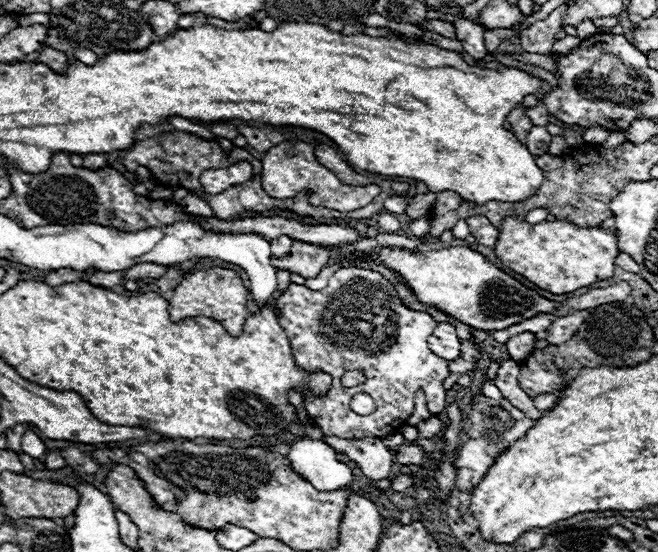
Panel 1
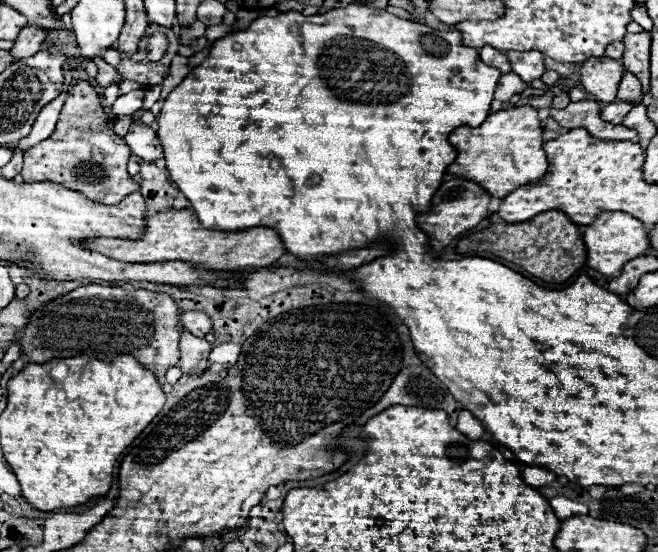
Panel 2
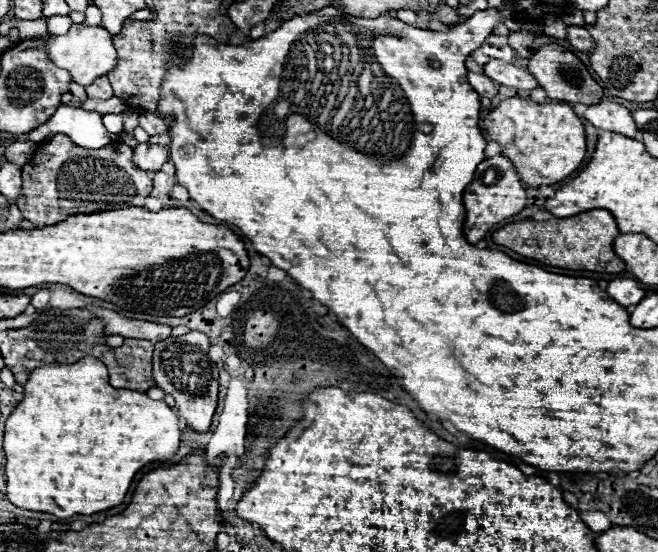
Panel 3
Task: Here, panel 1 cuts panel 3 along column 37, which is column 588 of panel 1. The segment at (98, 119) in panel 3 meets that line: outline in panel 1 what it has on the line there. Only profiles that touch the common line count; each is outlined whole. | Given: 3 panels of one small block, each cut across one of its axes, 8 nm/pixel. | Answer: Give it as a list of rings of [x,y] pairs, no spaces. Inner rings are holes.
[[[588,128],[584,130],[584,140],[590,144],[602,144],[608,138],[608,130],[606,128]]]

